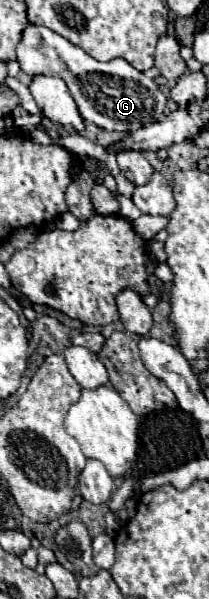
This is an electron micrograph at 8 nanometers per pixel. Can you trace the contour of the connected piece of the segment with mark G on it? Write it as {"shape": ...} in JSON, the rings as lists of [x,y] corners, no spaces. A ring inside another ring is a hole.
{"shape":[[[28,23],[22,31],[22,39],[16,45],[16,55],[20,69],[28,75],[52,75],[64,79],[70,95],[74,97],[82,119],[94,123],[104,131],[136,131],[164,117],[166,97],[160,93],[158,85],[146,77],[142,71],[134,69],[124,59],[112,59],[100,63],[92,59],[86,51],[72,45],[68,39],[56,35],[48,27]]]}

